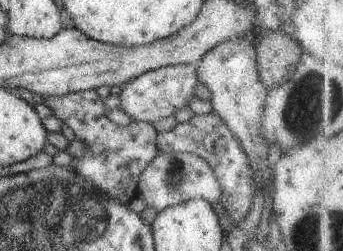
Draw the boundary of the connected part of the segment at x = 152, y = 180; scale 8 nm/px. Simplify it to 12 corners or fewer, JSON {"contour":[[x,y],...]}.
{"contour":[[158,152],[136,190],[158,212],[194,198],[219,202],[197,155]]}

